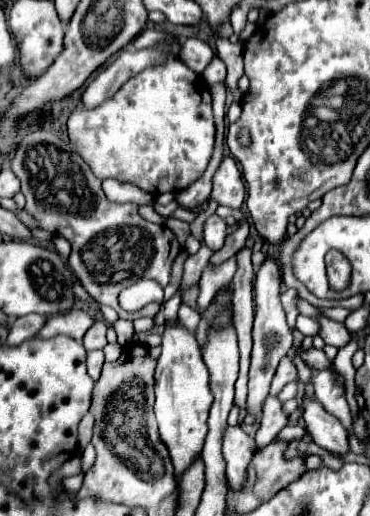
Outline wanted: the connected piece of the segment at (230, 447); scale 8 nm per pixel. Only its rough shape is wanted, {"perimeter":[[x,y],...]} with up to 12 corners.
{"perimeter":[[239,426],[223,436],[227,484],[239,492],[255,454],[255,440]]}

